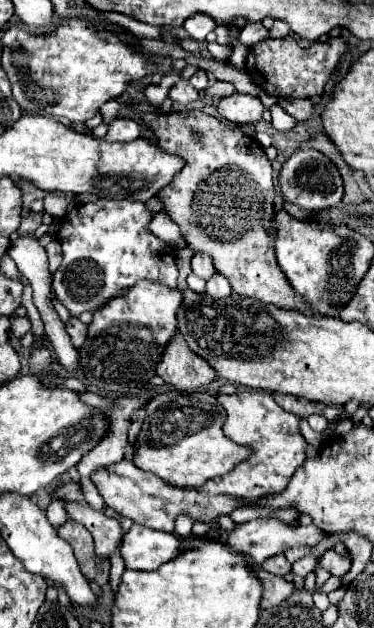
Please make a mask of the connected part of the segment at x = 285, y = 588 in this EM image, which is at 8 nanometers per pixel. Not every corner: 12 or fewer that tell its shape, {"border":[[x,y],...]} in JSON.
{"border":[[251,568],[263,582],[263,608],[279,606],[295,584]]}

